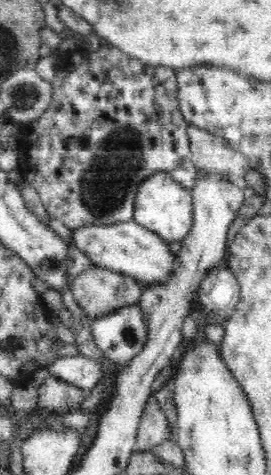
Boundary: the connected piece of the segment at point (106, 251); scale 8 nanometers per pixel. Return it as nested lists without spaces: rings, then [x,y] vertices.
[[[134,219],[113,225],[83,225],[71,231],[71,238],[73,244],[88,255],[93,265],[133,277],[142,289],[157,283],[165,284],[174,273],[176,254],[169,250],[169,243]]]

